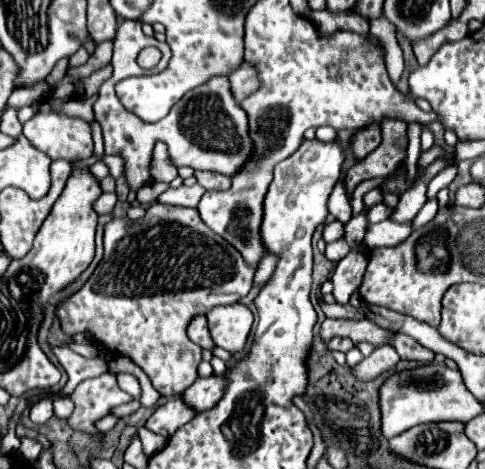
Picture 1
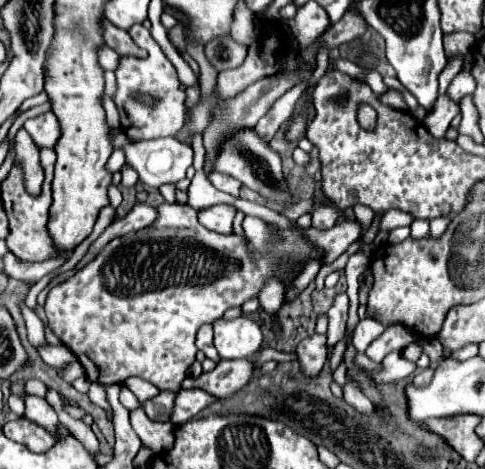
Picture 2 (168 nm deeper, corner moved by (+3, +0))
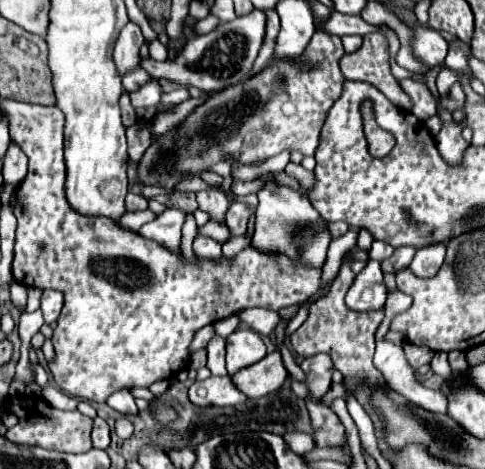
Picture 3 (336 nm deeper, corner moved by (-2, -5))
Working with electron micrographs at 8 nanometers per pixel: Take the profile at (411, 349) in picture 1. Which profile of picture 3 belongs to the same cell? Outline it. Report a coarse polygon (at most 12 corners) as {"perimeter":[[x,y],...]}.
{"perimeter":[[405,343],[407,361],[413,369],[429,365],[433,355],[429,347]]}

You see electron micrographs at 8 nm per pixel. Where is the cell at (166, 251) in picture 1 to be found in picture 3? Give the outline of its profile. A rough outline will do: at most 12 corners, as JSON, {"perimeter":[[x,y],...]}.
{"perimeter":[[1,97],[29,159],[13,277],[65,297],[53,381],[175,379],[197,329],[319,289],[245,247],[167,253],[65,197],[63,111]]}

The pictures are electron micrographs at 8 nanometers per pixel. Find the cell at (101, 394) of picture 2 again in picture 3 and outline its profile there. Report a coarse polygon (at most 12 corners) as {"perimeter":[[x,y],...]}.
{"perimeter":[[93,419],[93,447],[107,451],[109,425]]}

